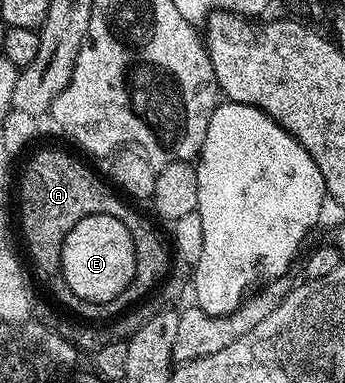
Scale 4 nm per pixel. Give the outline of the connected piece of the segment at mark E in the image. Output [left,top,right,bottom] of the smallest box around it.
[61,215,136,305]

